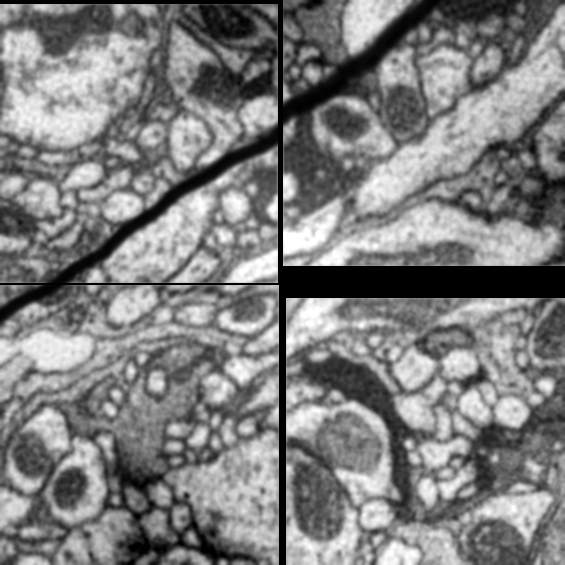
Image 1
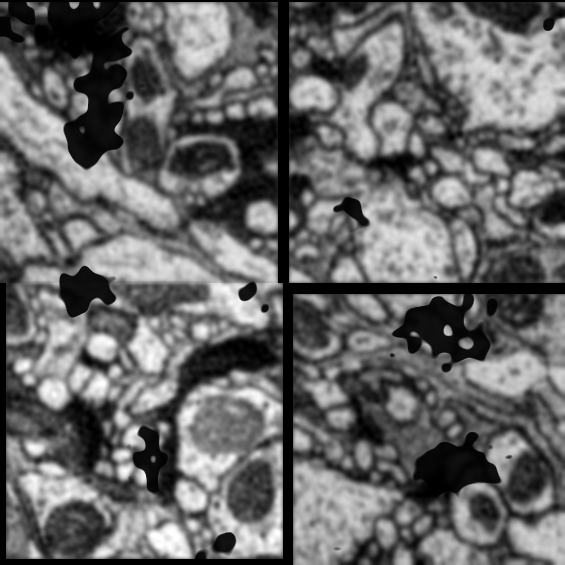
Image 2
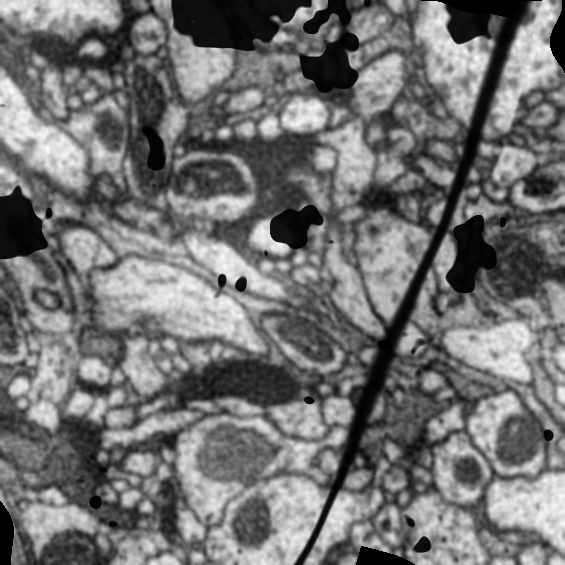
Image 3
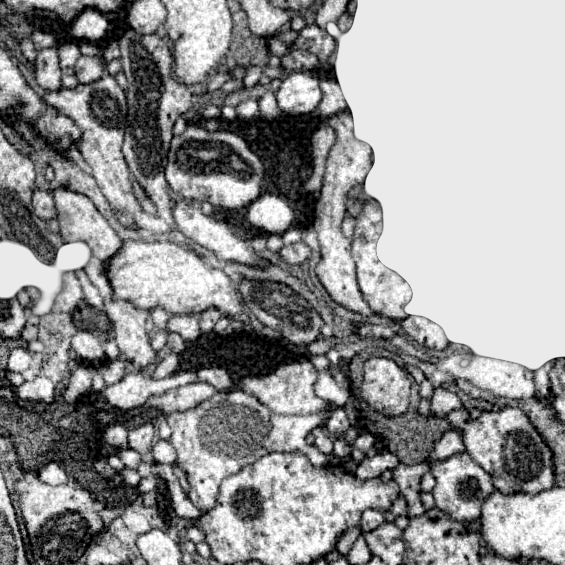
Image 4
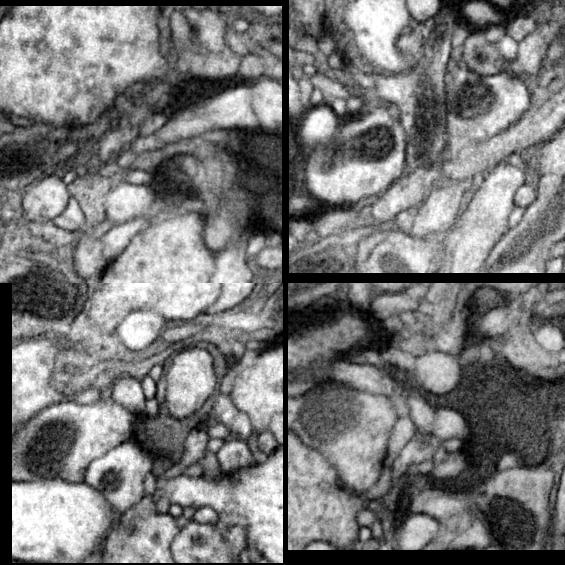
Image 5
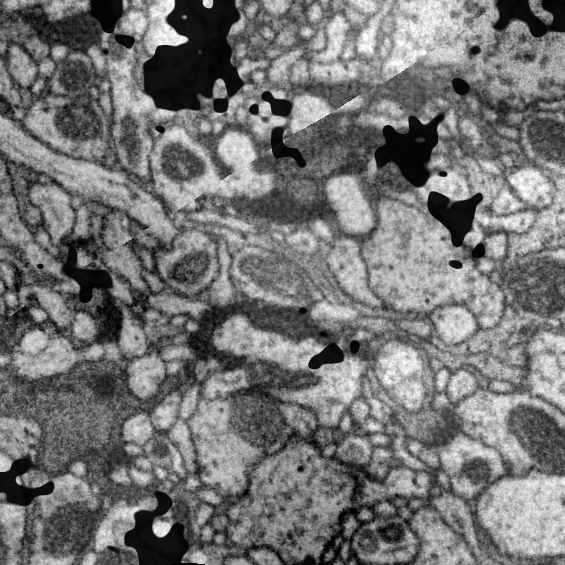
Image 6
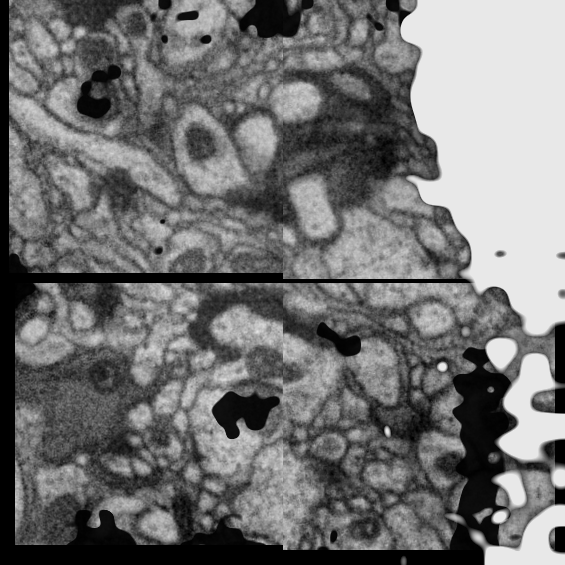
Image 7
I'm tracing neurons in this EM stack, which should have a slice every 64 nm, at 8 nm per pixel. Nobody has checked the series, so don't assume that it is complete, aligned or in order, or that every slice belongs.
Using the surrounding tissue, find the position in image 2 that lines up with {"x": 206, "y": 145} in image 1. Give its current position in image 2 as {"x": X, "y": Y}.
{"x": 370, "y": 127}

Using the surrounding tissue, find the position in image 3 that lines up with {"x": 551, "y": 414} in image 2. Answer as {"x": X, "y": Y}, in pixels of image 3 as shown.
{"x": 542, "y": 383}

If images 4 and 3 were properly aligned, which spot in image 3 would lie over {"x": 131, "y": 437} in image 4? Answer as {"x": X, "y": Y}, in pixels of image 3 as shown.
{"x": 135, "y": 459}

